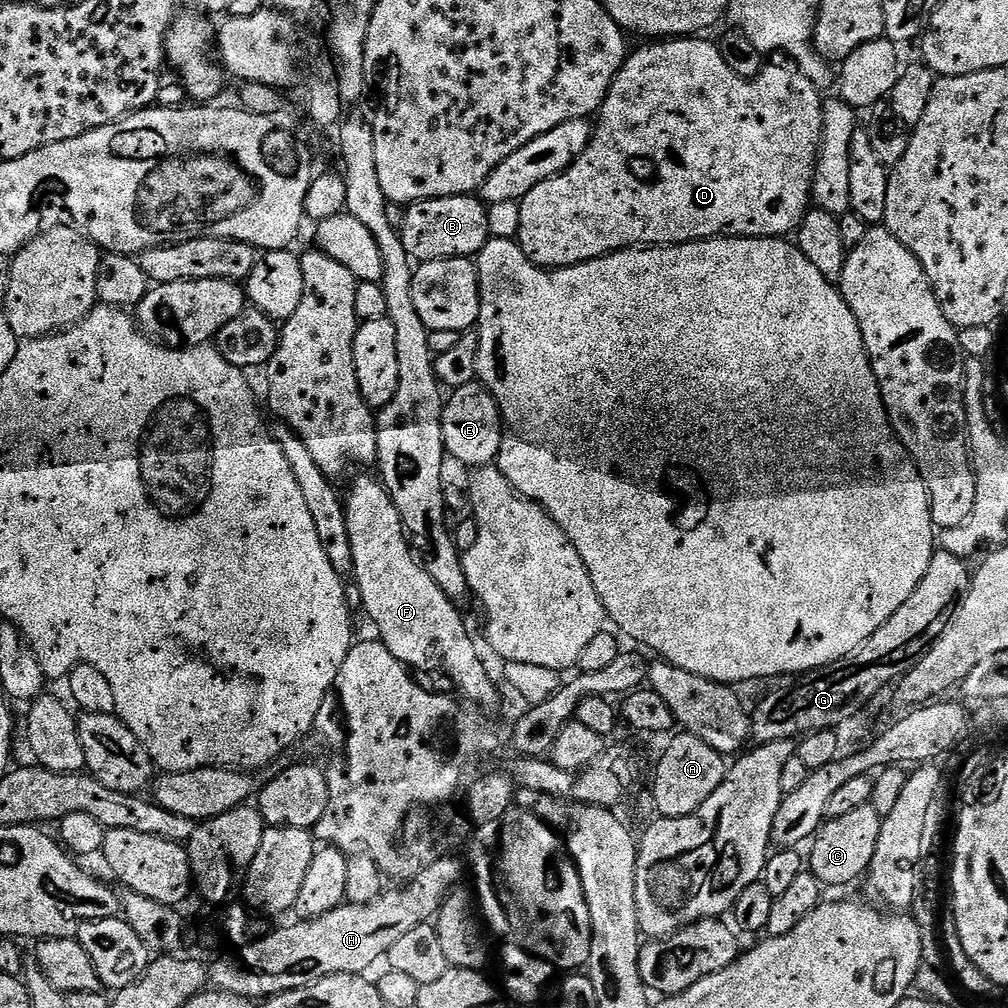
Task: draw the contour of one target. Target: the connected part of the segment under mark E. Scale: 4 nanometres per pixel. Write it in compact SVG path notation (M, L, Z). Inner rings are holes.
M473 382L455 389L447 397L442 418L444 450L460 464L468 468L483 469L497 459L500 445L504 442L504 425L500 418L500 408L488 389L479 382Z

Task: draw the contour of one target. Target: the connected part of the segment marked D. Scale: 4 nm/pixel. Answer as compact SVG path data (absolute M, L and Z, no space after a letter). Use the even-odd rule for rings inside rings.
M668 38L663 42L648 42L645 48L640 48L636 53L629 55L625 59L624 64L616 72L616 77L612 79L612 84L608 88L607 103L611 104L668 104L668 125L664 124L643 124L636 116L624 117L620 112L612 112L609 116L601 115L599 117L600 125L595 125L592 133L592 140L586 146L586 150L582 153L566 171L552 176L549 180L543 180L538 186L534 186L534 190L530 190L530 194L526 194L523 200L519 201L521 210L520 233L518 235L518 243L520 249L526 254L526 258L530 258L530 262L535 264L537 268L569 268L575 264L585 264L588 260L596 260L599 256L610 256L614 252L635 248L637 246L671 246L674 244L689 244L695 240L715 240L718 236L774 236L777 238L787 237L789 234L795 233L800 227L800 223L804 220L804 215L810 211L812 204L812 183L814 182L814 174L816 173L816 160L820 156L820 139L824 133L824 100L822 99L821 89L817 88L814 82L810 82L810 78L806 78L803 72L795 67L783 68L780 64L769 63L760 71L752 80L742 78L738 74L734 74L734 70L730 70L730 66L726 66L726 58L722 58L719 43L712 44L708 38Z

